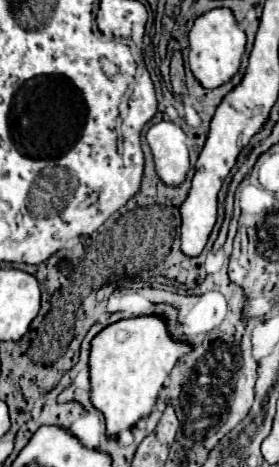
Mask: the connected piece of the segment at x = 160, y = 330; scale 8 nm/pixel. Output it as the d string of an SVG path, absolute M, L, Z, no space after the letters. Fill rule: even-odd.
M158 314L118 320L94 336L90 344L90 400L104 414L110 438L150 414L166 376L176 360L190 350L192 346L188 342L170 336L166 318Z

